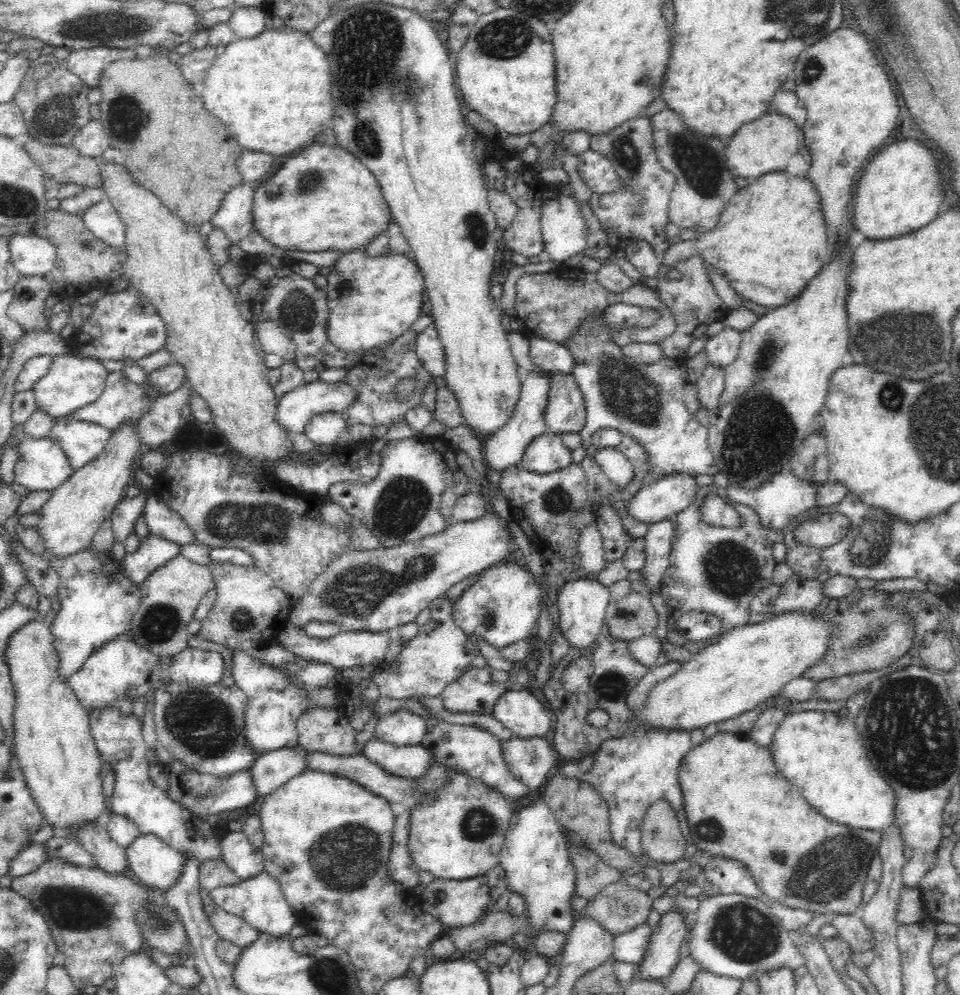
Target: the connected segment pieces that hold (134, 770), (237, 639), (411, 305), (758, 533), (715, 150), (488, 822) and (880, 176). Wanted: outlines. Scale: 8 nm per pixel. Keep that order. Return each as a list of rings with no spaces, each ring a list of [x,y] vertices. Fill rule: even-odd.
[[[116,708],[88,710],[90,732],[96,743],[98,755],[103,763],[109,763],[116,780],[114,793],[109,797],[111,813],[128,818],[141,834],[160,837],[168,846],[184,854],[191,854],[200,862],[220,859],[222,849],[214,836],[213,827],[194,815],[185,806],[170,799],[168,794],[157,788],[149,774],[153,765],[147,757],[142,725],[132,715],[124,716]]]
[[[211,562],[208,565],[213,575],[217,597],[207,617],[201,620],[201,629],[197,632],[197,635],[204,640],[222,644],[229,649],[240,649],[247,652],[250,652],[253,648],[274,642],[275,636],[289,622],[289,614],[292,607],[289,595],[281,587],[276,586],[275,580],[268,578],[264,571],[254,565],[242,566],[216,562]]]
[[[360,248],[340,253],[328,268],[324,289],[330,310],[327,338],[340,352],[357,354],[388,344],[426,312],[425,281],[412,256],[386,253],[371,257]]]
[[[710,484],[697,490],[694,502],[676,516],[675,537],[672,543],[670,566],[663,574],[663,596],[669,610],[667,641],[676,647],[686,646],[685,638],[677,632],[676,621],[686,613],[700,611],[713,614],[722,621],[720,633],[748,624],[750,602],[762,589],[773,584],[773,570],[777,565],[773,556],[773,542],[768,539],[768,527],[761,523],[758,513],[744,504],[734,504],[727,498],[726,489]],[[716,494],[732,509],[738,511],[742,524],[736,528],[712,526],[701,517],[704,499]]]
[[[665,108],[651,116],[651,129],[659,163],[676,177],[676,184],[670,194],[669,209],[667,210],[669,222],[681,229],[694,230],[695,238],[698,238],[717,226],[729,198],[732,198],[738,189],[734,184],[735,176],[726,167],[725,143],[719,138],[704,137],[702,134],[696,133],[694,129],[688,128],[682,117],[670,108]]]
[[[452,769],[450,782],[446,782],[438,790],[426,793],[422,802],[418,803],[410,816],[409,853],[410,858],[420,870],[432,872],[435,878],[447,880],[466,880],[488,872],[500,863],[502,846],[511,818],[514,816],[510,802],[504,795],[474,780],[461,771]]]
[[[914,140],[888,146],[882,154],[872,158],[855,191],[852,224],[858,228],[858,237],[870,241],[888,241],[930,224],[944,200],[934,154]]]

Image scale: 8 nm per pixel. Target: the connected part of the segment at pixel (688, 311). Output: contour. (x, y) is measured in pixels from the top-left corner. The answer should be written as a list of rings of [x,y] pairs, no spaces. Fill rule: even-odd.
[[[686,257],[684,262],[676,263],[673,268],[680,272],[681,278],[658,284],[658,297],[664,301],[664,305],[672,310],[675,321],[675,332],[661,344],[667,358],[679,358],[689,348],[692,341],[698,339],[702,334],[706,335],[708,325],[714,321],[722,320],[728,312],[724,302],[717,295],[712,281],[710,281],[706,266],[708,263],[702,257]]]

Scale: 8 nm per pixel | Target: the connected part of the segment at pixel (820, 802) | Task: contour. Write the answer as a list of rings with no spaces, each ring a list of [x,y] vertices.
[[[816,710],[787,714],[776,727],[769,750],[777,770],[831,822],[881,833],[895,824],[895,793],[872,768],[856,726],[844,715]]]

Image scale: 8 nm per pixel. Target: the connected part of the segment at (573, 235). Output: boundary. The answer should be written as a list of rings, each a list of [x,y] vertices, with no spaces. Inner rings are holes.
[[[569,194],[543,200],[541,235],[552,260],[564,262],[586,248],[588,225],[580,214],[580,205]]]

